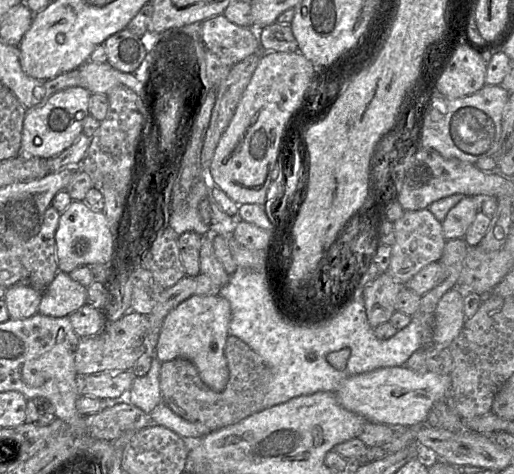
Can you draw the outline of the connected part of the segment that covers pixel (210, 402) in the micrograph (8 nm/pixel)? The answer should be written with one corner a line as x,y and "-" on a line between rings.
236,336
226,339
225,357
229,380
225,389
214,392
200,378
197,368
189,360
175,358
161,363
159,385
163,401
170,409
189,422
200,422
210,431
236,424
262,410
262,401
272,381
272,373
260,355

